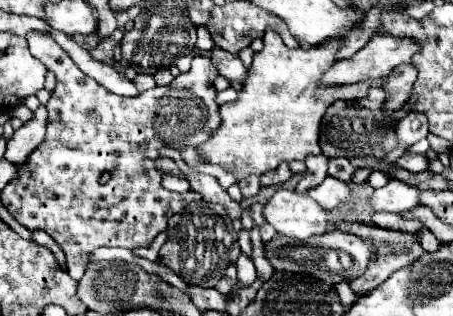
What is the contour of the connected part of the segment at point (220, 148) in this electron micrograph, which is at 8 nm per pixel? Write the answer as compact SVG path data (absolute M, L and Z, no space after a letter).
M268 30L264 34L264 48L256 52L238 100L220 106L220 126L210 140L198 146L198 154L210 162L220 164L236 174L238 180L248 174L264 174L276 168L280 162L304 160L310 154L322 154L320 148L320 124L326 110L336 100L362 98L374 80L364 84L350 84L344 88L320 86L320 76L336 62L336 54L344 40L328 40L326 44L312 46L308 50L288 48L280 34Z

